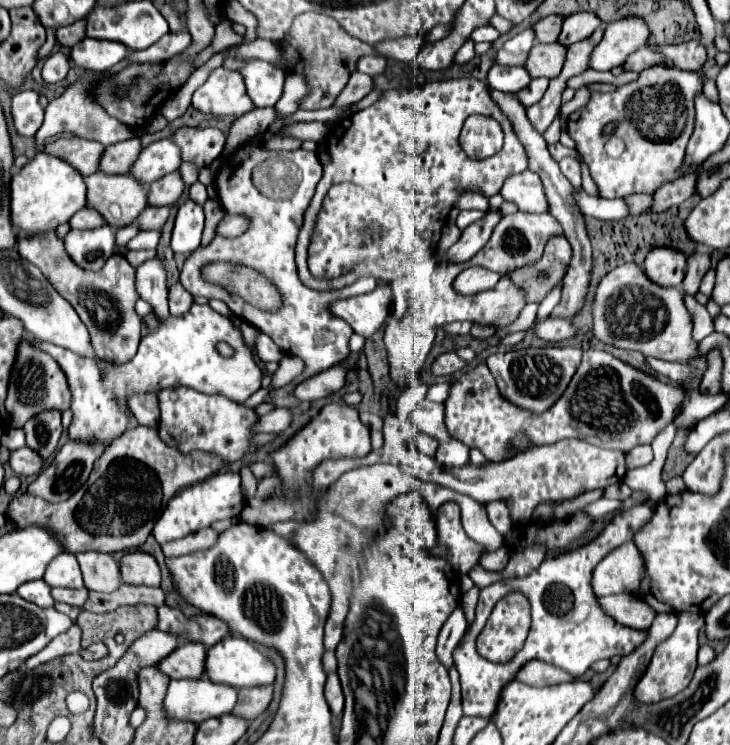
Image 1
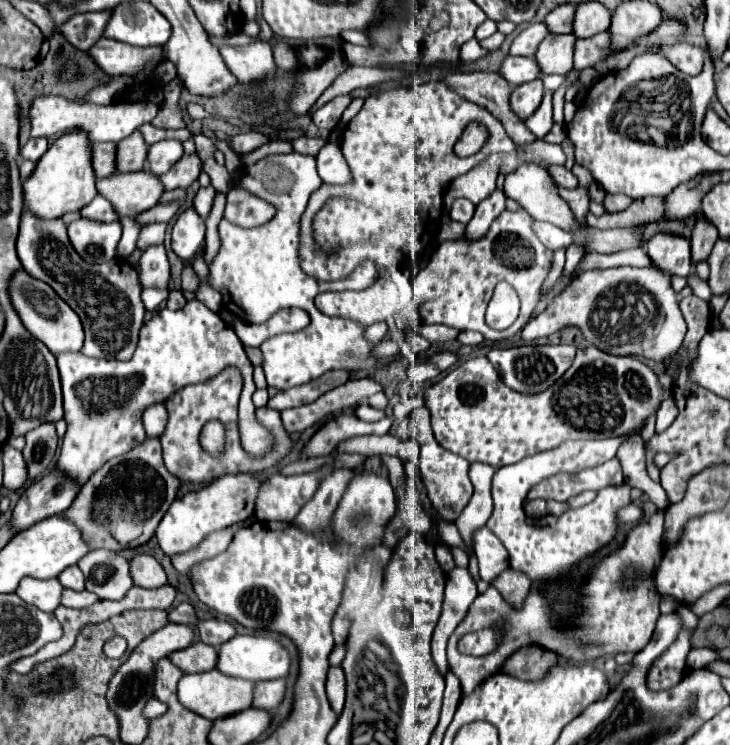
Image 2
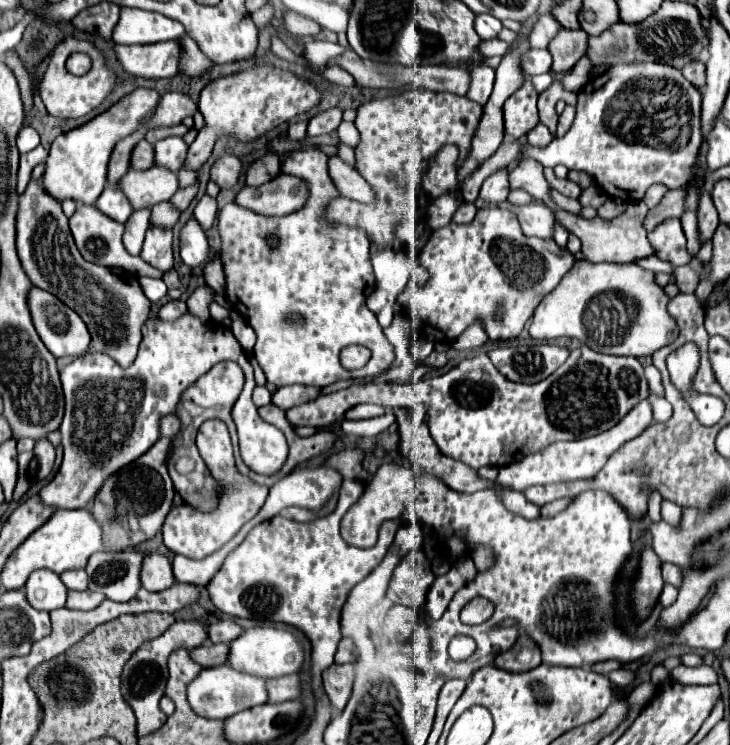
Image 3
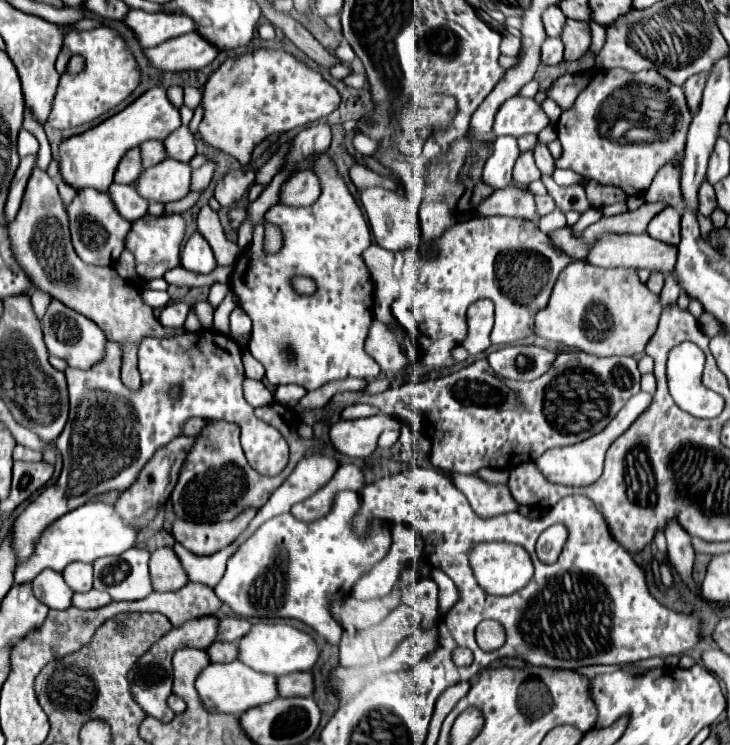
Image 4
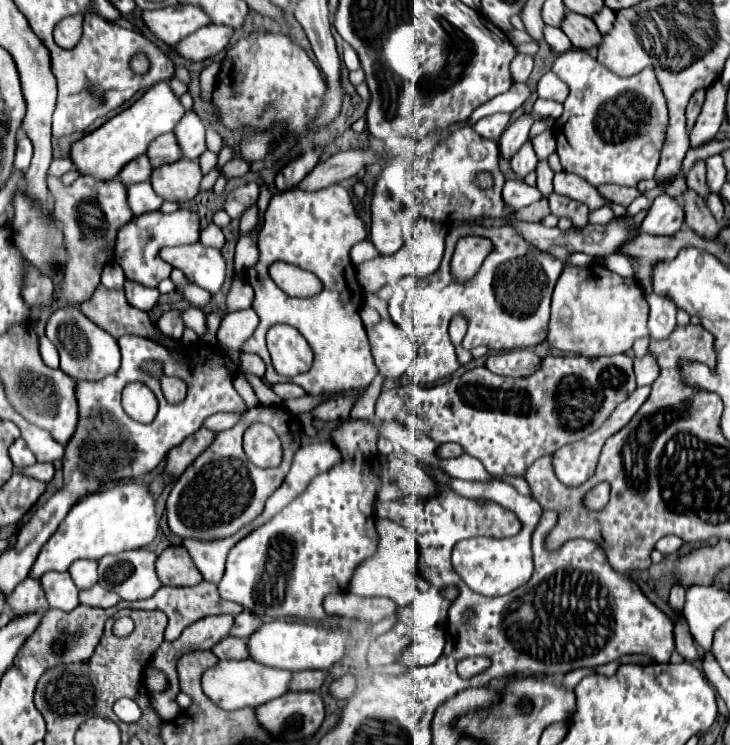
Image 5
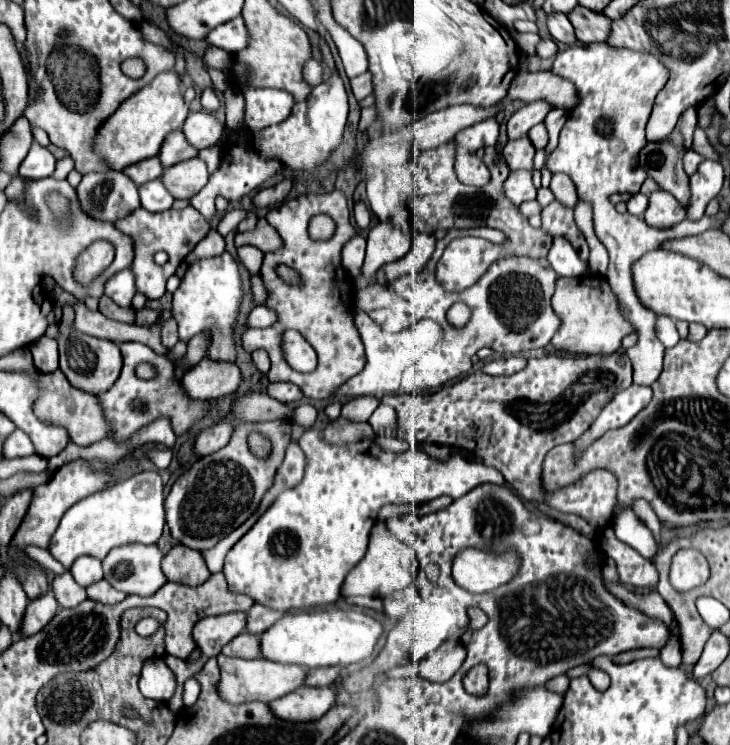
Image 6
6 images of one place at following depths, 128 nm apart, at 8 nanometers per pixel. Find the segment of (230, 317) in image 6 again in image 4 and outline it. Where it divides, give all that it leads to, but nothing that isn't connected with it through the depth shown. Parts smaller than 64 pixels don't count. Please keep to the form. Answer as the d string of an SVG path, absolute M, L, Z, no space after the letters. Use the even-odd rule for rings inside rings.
M194 232L182 248L182 266L190 272L208 274L216 268L216 260L210 244L200 232Z

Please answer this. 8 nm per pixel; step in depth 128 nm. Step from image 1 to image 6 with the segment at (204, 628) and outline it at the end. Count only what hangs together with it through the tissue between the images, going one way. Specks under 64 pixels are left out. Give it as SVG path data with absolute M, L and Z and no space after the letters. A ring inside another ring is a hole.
M254 604L248 612L246 612L246 630L250 634L262 634L266 632L282 614L274 612L270 608L262 608L260 604Z

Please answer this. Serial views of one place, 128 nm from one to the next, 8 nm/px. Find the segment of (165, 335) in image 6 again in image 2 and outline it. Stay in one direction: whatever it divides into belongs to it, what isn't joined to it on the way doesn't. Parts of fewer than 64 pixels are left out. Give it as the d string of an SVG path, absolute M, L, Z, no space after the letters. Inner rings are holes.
M172 290L170 296L168 296L168 300L166 300L166 306L168 306L170 310L180 310L180 308L184 308L184 304L186 304L184 294L182 294L180 290Z

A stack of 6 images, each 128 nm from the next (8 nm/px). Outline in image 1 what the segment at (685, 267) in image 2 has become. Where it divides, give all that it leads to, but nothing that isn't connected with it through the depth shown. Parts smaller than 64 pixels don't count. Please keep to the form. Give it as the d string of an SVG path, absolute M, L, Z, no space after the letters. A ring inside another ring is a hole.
M656 248L646 256L644 274L650 282L662 288L676 288L684 278L686 256L672 248Z

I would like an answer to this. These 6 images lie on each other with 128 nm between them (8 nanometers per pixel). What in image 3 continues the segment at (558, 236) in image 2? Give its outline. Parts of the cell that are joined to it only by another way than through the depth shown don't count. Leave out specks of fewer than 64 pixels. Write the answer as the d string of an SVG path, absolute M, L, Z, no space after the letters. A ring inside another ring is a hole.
M508 202L498 204L500 208L514 208L520 210L520 224L526 236L538 236L538 238L552 238L554 236L554 216L548 212L548 208L538 206L538 204L526 204L526 206L512 206Z

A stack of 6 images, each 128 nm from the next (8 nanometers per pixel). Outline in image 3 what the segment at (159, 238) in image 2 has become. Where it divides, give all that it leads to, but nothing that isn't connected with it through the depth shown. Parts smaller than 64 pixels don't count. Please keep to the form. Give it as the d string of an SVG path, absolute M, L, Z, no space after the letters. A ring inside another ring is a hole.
M162 202L162 204L156 204L152 208L152 216L150 216L150 228L162 228L162 230L170 230L176 220L178 220L180 212L174 210L170 206L170 202Z

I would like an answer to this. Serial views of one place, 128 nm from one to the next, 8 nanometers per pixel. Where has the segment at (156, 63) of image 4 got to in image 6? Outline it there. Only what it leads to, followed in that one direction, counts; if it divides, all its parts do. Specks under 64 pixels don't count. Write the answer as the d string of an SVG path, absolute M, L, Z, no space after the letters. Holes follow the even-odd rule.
M242 16L216 26L214 30L210 30L206 34L204 40L206 40L206 44L216 46L216 48L222 48L222 50L226 50L230 54L240 52L240 48L246 48L248 46L248 42L246 42L248 40L248 32L246 32L246 26L244 26Z

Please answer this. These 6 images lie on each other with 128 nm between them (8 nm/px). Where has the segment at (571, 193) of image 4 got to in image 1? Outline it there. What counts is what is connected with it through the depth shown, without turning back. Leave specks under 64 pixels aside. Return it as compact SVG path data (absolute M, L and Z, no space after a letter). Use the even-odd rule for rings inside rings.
M564 158L564 160L560 160L560 170L562 170L562 174L570 180L570 184L574 186L574 188L578 188L580 186L580 162L576 160L576 158Z

